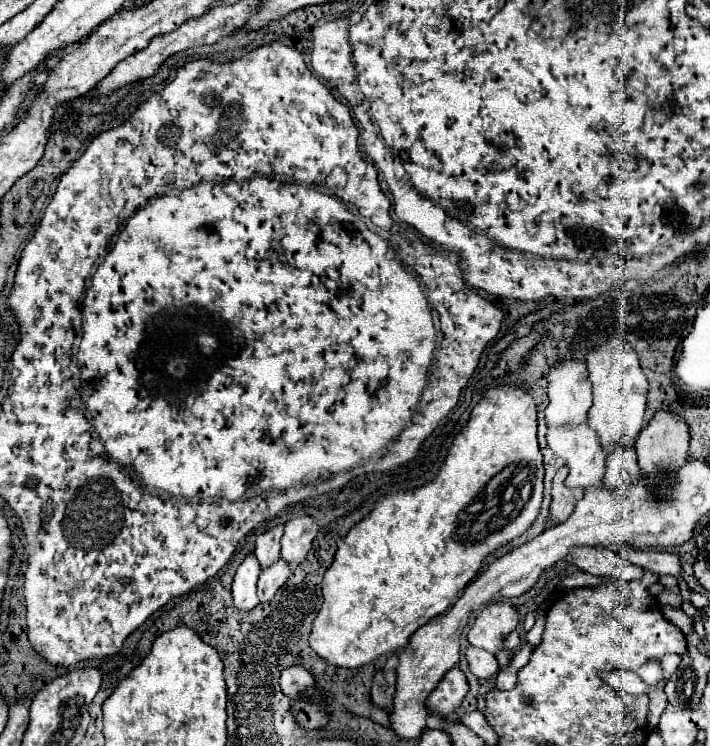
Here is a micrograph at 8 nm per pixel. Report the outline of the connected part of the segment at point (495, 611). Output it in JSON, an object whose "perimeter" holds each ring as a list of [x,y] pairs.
{"perimeter":[[[490,602],[474,618],[468,630],[468,642],[492,654],[502,650],[504,636],[518,626],[518,612],[508,602]]]}

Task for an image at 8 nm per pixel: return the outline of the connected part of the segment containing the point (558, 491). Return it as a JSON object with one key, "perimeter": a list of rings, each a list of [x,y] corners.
{"perimeter":[[[562,466],[554,474],[554,482],[552,482],[552,506],[550,506],[550,514],[552,514],[552,522],[554,524],[564,522],[574,512],[574,506],[576,506],[576,502],[582,496],[582,490],[568,488],[564,484],[566,474],[568,474],[568,468]]]}

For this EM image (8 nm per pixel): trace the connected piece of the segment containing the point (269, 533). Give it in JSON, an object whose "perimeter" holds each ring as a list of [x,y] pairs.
{"perimeter":[[[278,524],[278,526],[266,530],[264,534],[260,534],[256,538],[254,554],[260,560],[262,568],[268,568],[268,564],[272,564],[272,562],[276,562],[280,558],[280,538],[282,538],[282,532],[284,532],[284,526]]]}

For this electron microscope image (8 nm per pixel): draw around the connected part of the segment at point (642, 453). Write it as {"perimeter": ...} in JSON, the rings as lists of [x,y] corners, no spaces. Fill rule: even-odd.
{"perimeter":[[[656,412],[646,428],[636,438],[636,454],[638,454],[638,466],[644,472],[672,472],[684,464],[688,458],[688,424],[682,416],[672,412]]]}

